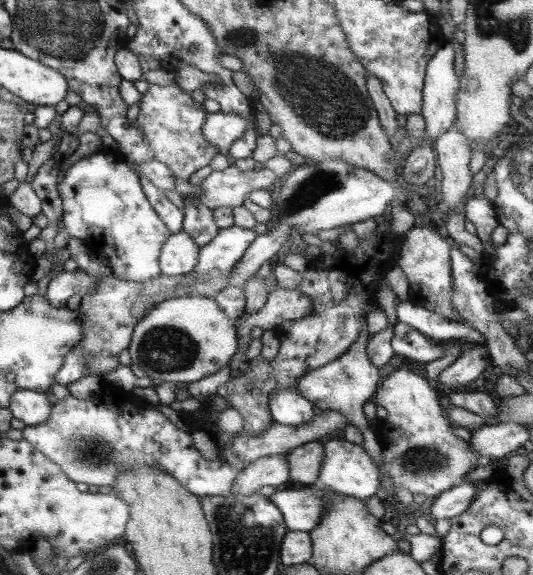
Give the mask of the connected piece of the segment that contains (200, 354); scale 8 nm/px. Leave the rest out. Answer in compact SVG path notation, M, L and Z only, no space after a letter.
M187 295L165 299L135 323L126 346L131 365L135 364L150 379L197 382L225 367L237 355L234 323L212 298Z

